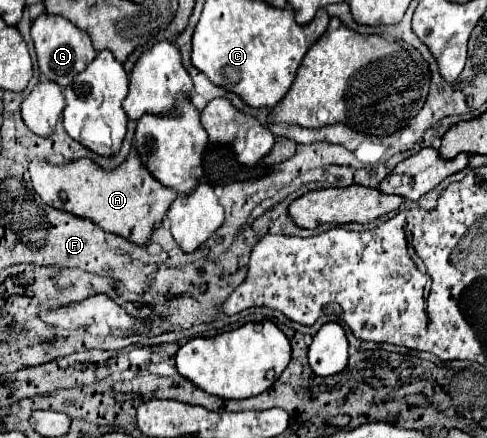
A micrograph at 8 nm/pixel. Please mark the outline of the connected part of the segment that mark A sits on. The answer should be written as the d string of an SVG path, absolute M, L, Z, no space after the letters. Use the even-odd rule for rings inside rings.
M131 151L127 161L115 171L103 171L89 159L79 159L61 167L53 167L45 161L31 161L29 165L31 183L37 195L51 207L67 211L75 217L89 219L107 233L123 235L135 245L145 245L157 225L163 223L171 203L179 193L163 187L139 161L137 153Z

